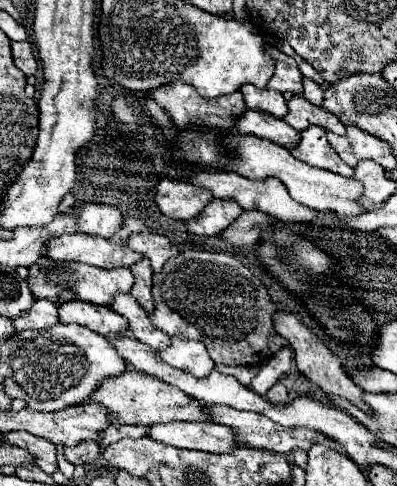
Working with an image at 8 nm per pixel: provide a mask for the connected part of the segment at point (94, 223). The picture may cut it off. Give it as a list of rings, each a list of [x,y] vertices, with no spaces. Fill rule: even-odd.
[[[87,204],[79,210],[77,232],[111,238],[121,230],[123,222],[125,218],[117,208],[107,204]]]

